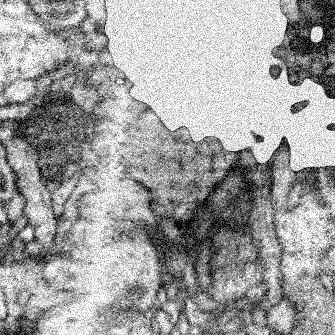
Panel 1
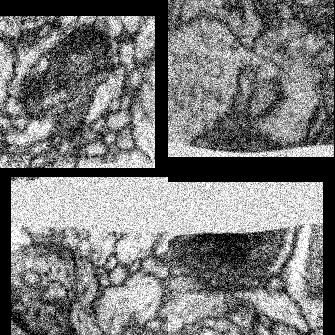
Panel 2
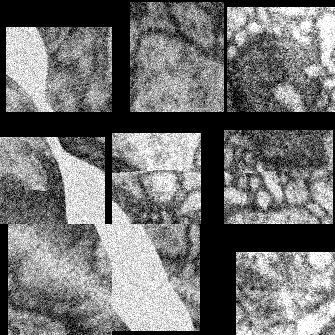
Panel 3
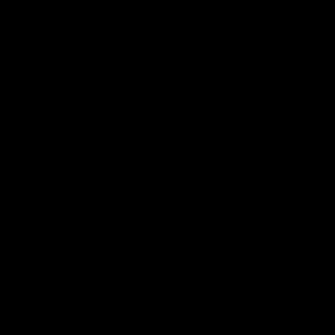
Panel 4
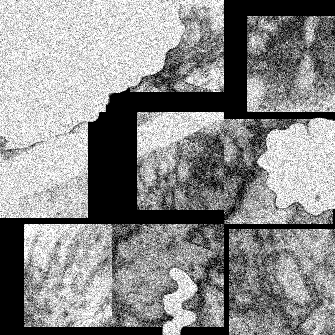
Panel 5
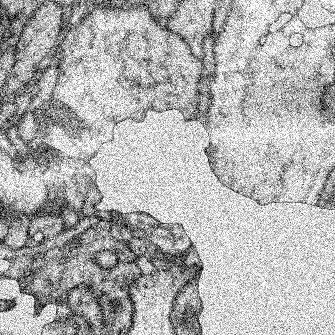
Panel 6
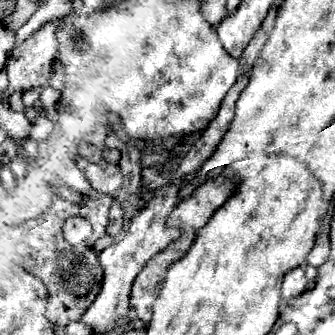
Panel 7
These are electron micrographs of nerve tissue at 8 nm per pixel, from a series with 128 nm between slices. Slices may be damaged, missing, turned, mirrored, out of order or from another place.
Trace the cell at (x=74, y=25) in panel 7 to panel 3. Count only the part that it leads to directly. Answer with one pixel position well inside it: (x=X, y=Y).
(x=187, y=93)

